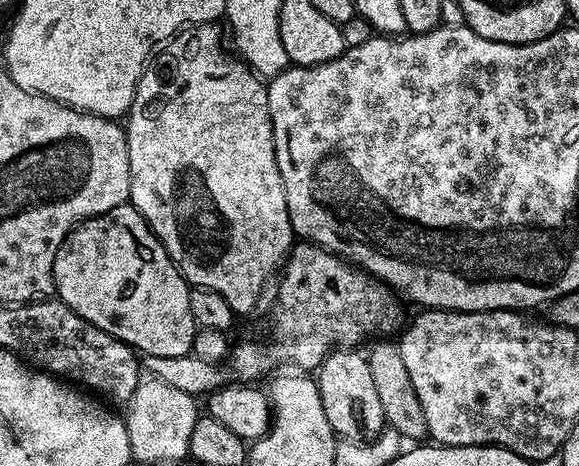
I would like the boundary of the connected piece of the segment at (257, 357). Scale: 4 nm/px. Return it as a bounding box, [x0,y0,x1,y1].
[230,244,396,384]

